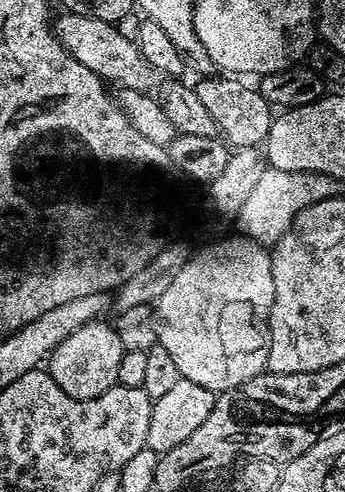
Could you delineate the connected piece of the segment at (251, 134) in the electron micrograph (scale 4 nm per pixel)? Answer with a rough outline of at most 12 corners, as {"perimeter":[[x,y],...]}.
{"perimeter":[[213,73],[195,84],[229,148],[260,147],[272,104],[251,82]]}

